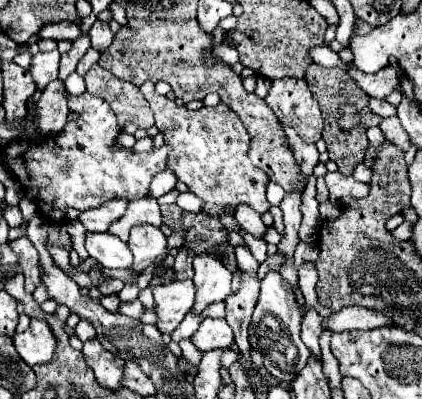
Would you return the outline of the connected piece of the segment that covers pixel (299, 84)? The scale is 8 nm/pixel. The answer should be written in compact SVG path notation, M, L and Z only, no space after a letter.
M304 78L272 80L264 100L274 110L278 120L294 128L304 142L318 142L322 138L324 120Z

